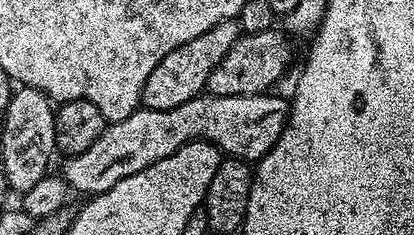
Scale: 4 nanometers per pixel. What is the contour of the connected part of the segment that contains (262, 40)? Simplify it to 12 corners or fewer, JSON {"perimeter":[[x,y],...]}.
{"perimeter":[[282,31],[240,35],[212,96],[270,93],[291,60]]}

